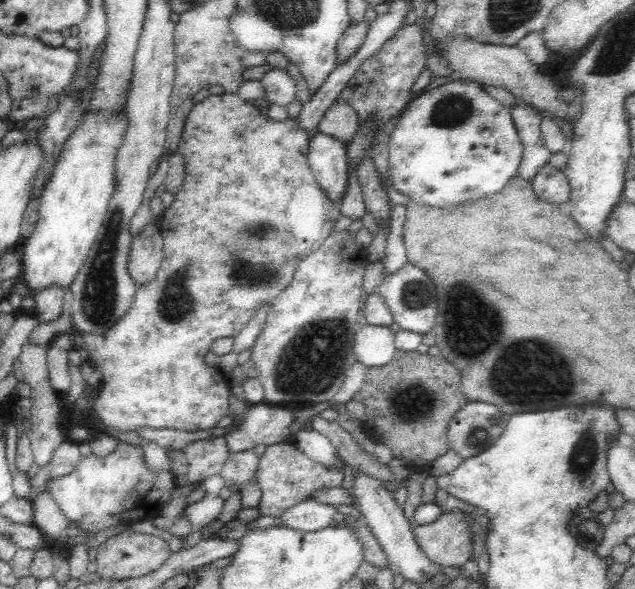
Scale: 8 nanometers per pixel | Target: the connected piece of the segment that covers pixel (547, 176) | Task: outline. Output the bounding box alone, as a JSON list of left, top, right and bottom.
[529,161,571,204]

